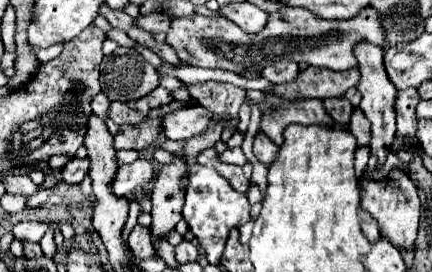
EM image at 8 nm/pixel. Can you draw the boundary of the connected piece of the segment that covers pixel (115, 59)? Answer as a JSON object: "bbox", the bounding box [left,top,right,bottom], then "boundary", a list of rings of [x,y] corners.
{"bbox":[101,47,159,101],"boundary":[[[117,47],[101,63],[101,91],[111,101],[131,101],[159,85],[159,71],[135,49]]]}

